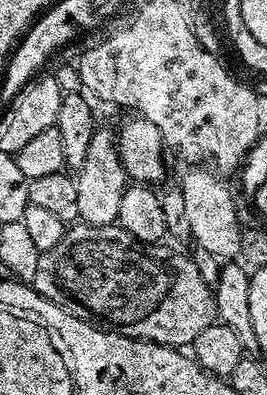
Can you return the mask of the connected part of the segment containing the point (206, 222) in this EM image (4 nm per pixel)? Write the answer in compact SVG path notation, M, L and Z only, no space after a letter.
M190 168L180 178L184 194L184 211L188 214L191 224L191 236L200 248L206 248L219 260L234 260L242 252L243 223L238 223L238 210L234 207L234 198L230 190L221 182L213 169Z

